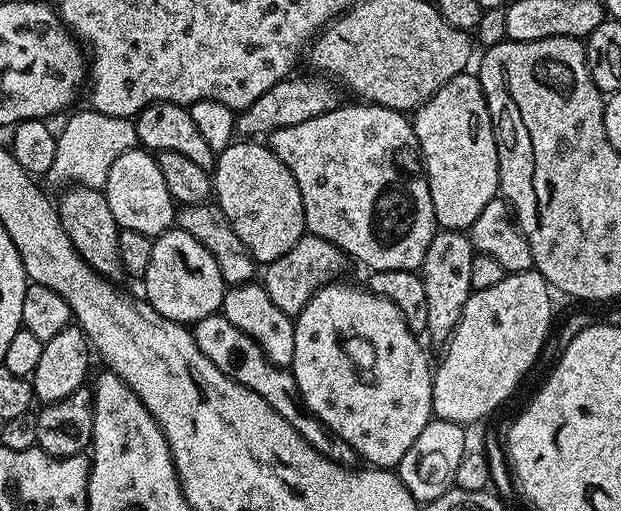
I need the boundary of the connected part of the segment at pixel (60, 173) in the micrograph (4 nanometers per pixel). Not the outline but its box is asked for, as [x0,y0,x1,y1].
[47,110,138,189]

